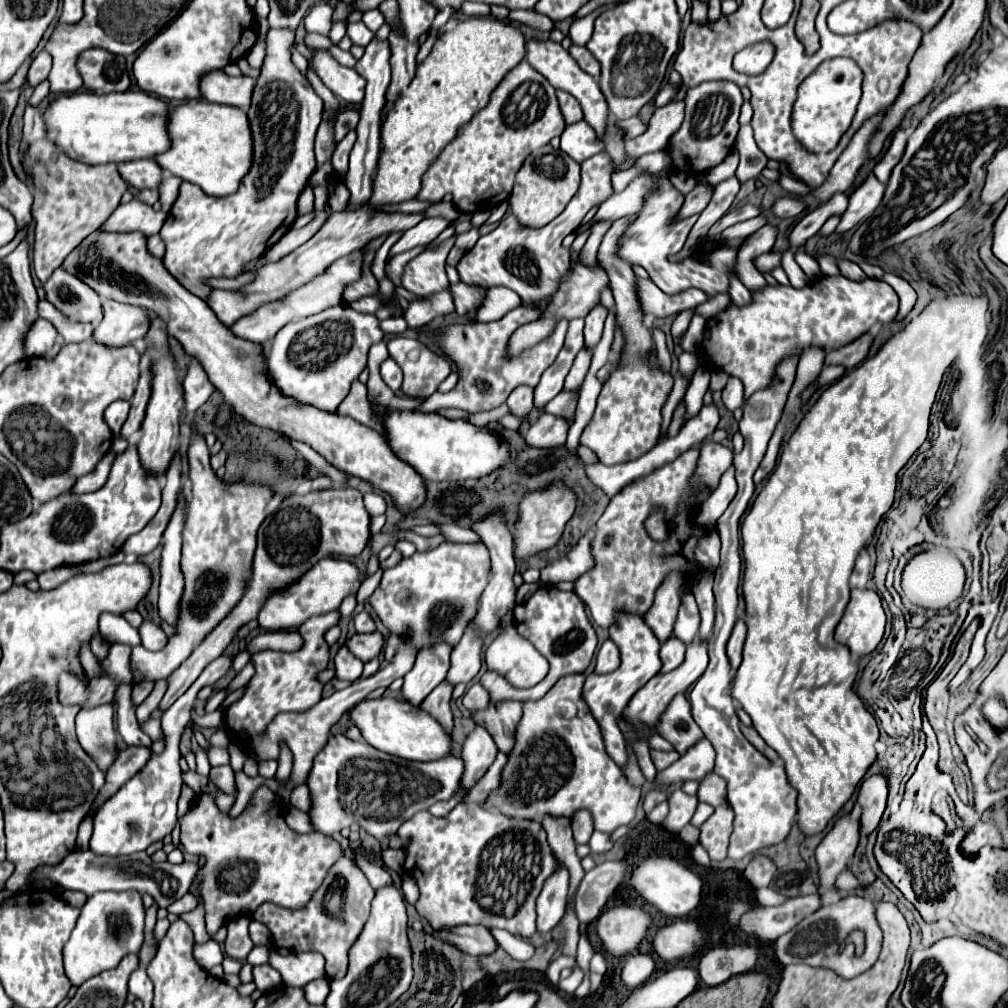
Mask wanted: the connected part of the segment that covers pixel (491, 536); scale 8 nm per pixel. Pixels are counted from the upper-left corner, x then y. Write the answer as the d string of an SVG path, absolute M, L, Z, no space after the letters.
M500 513L484 519L484 521L476 521L472 525L472 529L482 537L484 545L490 551L490 561L492 561L492 575L490 581L480 597L480 609L478 609L478 619L476 619L476 627L480 631L484 631L486 635L494 633L494 629L498 627L500 617L514 607L514 593L516 593L516 585L512 581L512 575L516 571L516 563L514 563L514 539L508 533L508 527L504 525L504 517L500 517Z

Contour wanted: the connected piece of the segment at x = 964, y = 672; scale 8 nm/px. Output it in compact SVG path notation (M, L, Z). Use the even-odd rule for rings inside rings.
M982 621L980 623L980 627L978 627L980 631L976 631L976 637L974 637L974 641L972 641L972 649L970 649L970 655L968 655L968 659L966 659L966 663L958 669L958 673L952 677L952 681L948 683L948 693L950 695L954 695L956 693L956 689L968 679L968 675L976 669L976 665L982 661L982 657L984 657L984 639L986 639L986 633L988 633L988 629L990 629L990 621Z

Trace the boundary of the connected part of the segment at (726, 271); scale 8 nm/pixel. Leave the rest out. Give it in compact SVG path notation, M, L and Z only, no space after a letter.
M662 181L660 191L648 197L644 209L638 213L636 221L628 227L626 235L620 239L620 257L624 261L628 261L630 265L644 267L648 271L650 279L654 281L654 285L658 285L658 289L662 289L666 295L676 295L676 293L692 289L692 287L704 291L710 299L718 293L728 293L730 275L736 275L738 249L726 247L726 245L716 245L714 249L704 251L698 257L686 257L682 261L672 259L672 255L676 255L684 249L688 233L698 219L698 217L688 217L684 221L670 225L668 219L672 219L678 213L682 201L684 201L682 193L670 181Z

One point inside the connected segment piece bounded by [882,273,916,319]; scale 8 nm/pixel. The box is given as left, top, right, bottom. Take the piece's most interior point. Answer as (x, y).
(907, 296)

